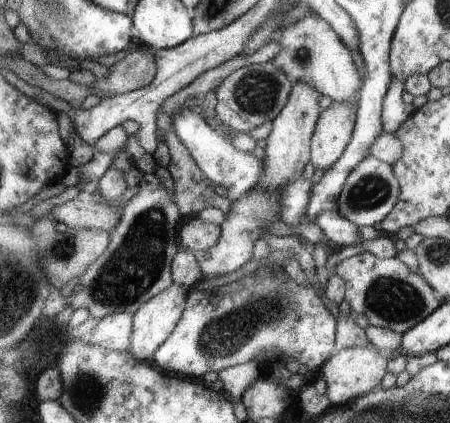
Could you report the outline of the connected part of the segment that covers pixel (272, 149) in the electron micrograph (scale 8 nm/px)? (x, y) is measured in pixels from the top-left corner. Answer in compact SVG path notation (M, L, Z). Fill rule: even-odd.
M301 80L293 83L291 97L280 114L272 122L272 130L266 138L266 156L261 181L242 198L229 203L227 217L221 224L223 233L220 240L207 251L195 252L206 278L226 276L242 268L254 258L254 244L258 238L268 235L268 226L281 220L281 206L285 190L302 178L306 164L311 162L313 136L321 118L320 97L323 94L315 84Z

